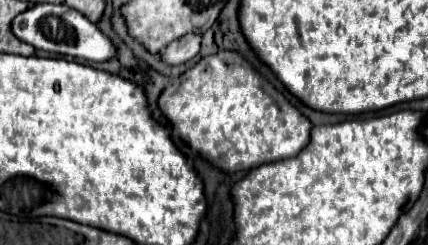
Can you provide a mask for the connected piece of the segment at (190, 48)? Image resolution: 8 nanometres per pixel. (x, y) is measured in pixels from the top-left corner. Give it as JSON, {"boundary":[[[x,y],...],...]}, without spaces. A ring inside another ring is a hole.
{"boundary":[[[188,33],[188,35],[172,41],[172,45],[168,45],[160,53],[160,57],[168,65],[180,65],[180,63],[186,63],[188,59],[192,59],[198,51],[200,51],[200,35]]]}

